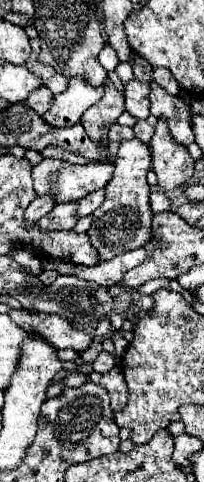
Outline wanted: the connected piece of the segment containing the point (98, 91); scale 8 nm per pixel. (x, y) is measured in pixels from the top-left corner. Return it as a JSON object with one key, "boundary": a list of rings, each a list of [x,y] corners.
{"boundary":[[[69,79],[63,93],[53,95],[53,105],[43,115],[43,121],[51,127],[71,127],[79,123],[81,115],[103,97],[103,87],[91,87],[83,79]]]}

